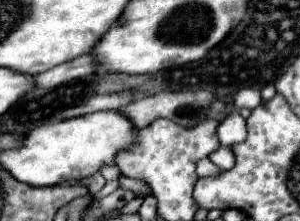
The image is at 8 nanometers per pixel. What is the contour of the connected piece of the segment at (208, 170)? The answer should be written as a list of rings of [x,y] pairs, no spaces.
[[[208,158],[201,159],[197,162],[196,172],[201,177],[215,177],[220,174],[220,169]]]

